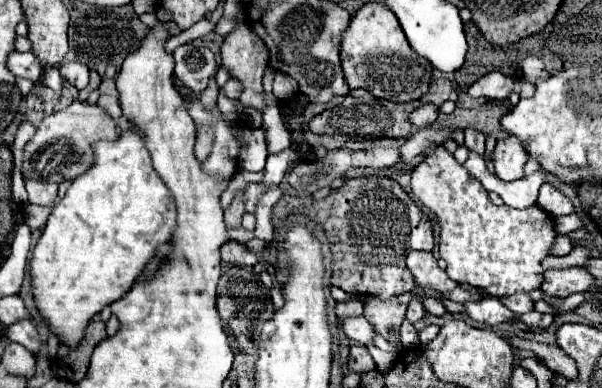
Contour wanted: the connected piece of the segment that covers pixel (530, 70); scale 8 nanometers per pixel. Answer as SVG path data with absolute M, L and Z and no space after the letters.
M526 56L522 62L520 62L520 66L522 66L522 76L528 80L528 82L536 82L538 78L548 78L548 72L546 72L546 68L544 68L544 62L540 60L540 58L536 58L536 56Z

